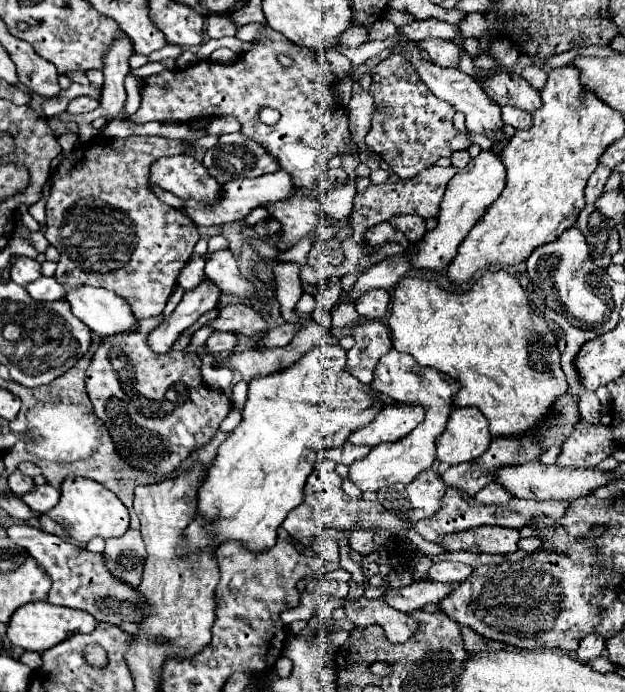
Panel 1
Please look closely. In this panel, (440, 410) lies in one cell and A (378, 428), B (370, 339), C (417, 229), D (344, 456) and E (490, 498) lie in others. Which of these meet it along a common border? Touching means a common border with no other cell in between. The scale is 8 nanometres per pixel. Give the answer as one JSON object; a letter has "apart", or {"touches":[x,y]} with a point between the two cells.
{"A":{"touches":[411,430]},"B":{"touches":[376,365]},"C":"apart","D":{"touches":[360,458]},"E":"apart"}

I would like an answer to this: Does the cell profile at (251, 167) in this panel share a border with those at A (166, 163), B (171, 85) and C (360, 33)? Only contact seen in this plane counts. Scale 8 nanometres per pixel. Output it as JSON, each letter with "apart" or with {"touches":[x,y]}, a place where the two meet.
{"A":{"touches":[211,174]},"B":{"touches":[263,147]},"C":"apart"}

